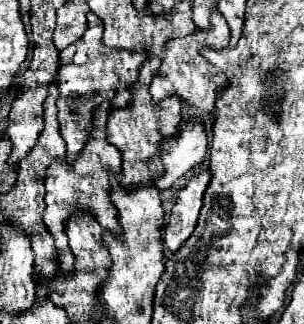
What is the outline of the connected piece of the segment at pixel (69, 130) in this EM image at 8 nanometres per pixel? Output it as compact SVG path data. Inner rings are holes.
M87 16L87 32L83 34L83 40L79 44L73 44L71 48L65 48L61 56L61 68L57 78L57 108L59 108L59 128L61 136L67 144L67 162L75 162L79 152L85 148L89 134L93 130L93 110L101 102L109 102L111 108L129 108L133 102L131 88L139 80L139 68L147 60L147 56L139 56L135 52L107 52L103 44L99 44L103 34L103 24L95 20L95 16ZM97 80L104 81L104 87L98 85ZM123 80L123 84L122 84Z

